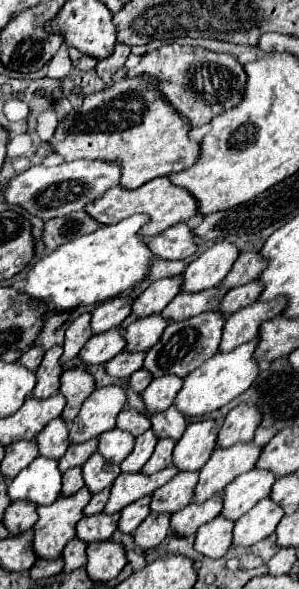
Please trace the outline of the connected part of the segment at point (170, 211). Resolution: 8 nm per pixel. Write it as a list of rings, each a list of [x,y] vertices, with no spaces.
[[[163,176],[163,178],[153,178],[151,182],[135,188],[135,190],[123,190],[121,186],[113,186],[101,198],[97,198],[97,202],[89,202],[89,206],[85,206],[83,212],[93,216],[99,224],[115,224],[133,214],[147,214],[149,222],[141,228],[141,234],[155,236],[173,224],[179,224],[179,222],[185,222],[185,220],[197,216],[197,202],[193,196],[189,196],[189,192],[171,184],[169,178]]]

